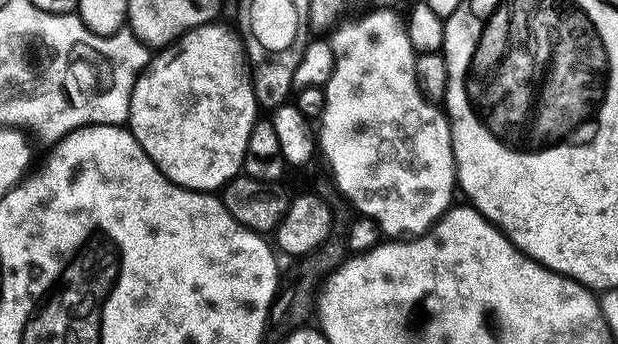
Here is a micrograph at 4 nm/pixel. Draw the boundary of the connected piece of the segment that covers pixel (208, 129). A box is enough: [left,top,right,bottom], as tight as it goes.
[128,21,259,192]

